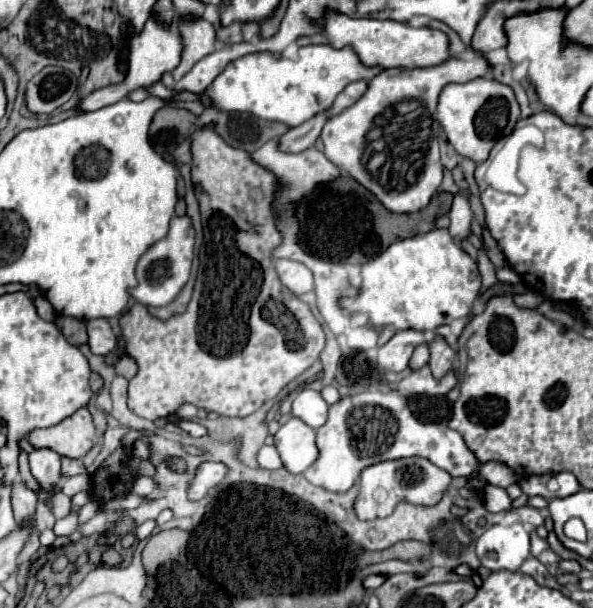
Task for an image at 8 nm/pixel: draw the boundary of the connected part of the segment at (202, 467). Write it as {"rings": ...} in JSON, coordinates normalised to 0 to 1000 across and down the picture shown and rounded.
{"rings":[[[344,758],[334,765],[324,791],[320,791],[320,801],[317,801],[317,817],[324,824],[334,824],[341,817],[351,814],[351,808],[358,801],[364,801],[384,778],[384,768],[371,758]]]}

